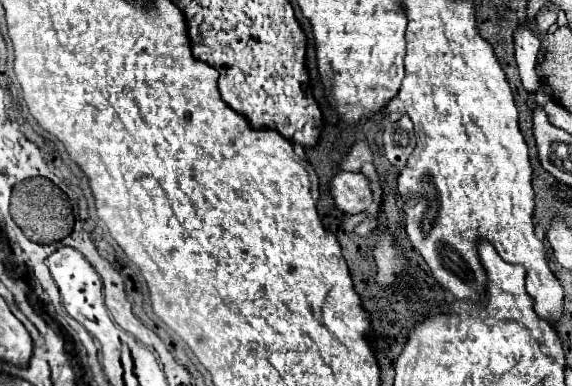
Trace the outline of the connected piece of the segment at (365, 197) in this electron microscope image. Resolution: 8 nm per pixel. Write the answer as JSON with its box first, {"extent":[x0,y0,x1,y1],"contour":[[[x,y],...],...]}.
{"extent":[331,171,373,213],"contour":[[[339,171],[331,181],[331,193],[337,207],[345,213],[361,213],[373,203],[369,179],[363,173]]]}

